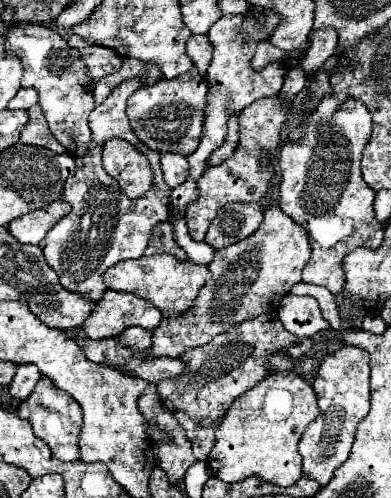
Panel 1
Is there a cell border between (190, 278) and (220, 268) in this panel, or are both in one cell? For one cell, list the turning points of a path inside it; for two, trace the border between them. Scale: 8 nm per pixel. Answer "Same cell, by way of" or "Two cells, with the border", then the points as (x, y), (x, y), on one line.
Two cells, with the border (162, 319), (178, 319), (179, 316), (186, 315), (194, 307), (199, 292), (202, 291), (205, 284), (212, 278), (211, 271), (207, 266)

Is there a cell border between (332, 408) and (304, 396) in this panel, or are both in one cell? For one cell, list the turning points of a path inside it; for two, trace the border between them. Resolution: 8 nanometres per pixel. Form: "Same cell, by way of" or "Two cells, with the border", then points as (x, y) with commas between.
Two cells, with the border (303, 475), (302, 456), (298, 451), (298, 443), (305, 428), (311, 422), (314, 422), (321, 413), (315, 391), (310, 382)

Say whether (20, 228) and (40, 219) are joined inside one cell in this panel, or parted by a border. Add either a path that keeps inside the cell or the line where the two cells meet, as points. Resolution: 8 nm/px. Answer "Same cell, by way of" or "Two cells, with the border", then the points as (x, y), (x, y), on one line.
Same cell, by way of (33, 232)

